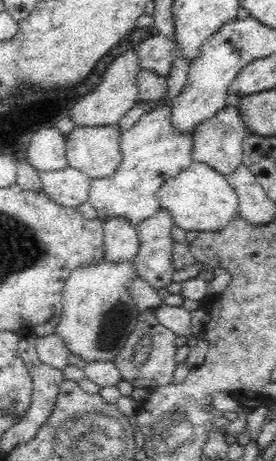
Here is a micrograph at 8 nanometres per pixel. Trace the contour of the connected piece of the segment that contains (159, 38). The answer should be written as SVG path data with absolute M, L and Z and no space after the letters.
M151 35L136 45L142 68L156 74L168 76L172 62L180 53L175 39L162 35Z

